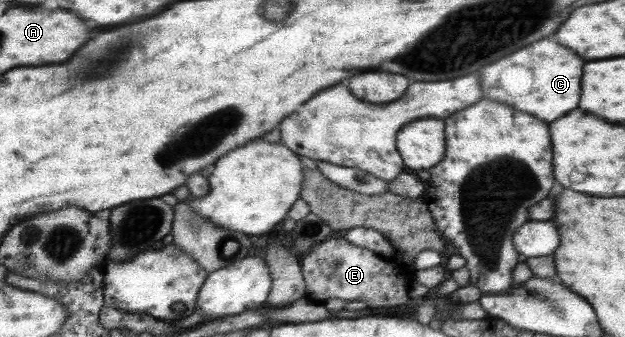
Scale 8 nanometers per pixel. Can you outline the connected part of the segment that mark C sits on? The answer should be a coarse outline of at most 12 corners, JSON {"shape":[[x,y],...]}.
{"shape":[[537,41],[479,71],[485,95],[541,121],[577,109],[583,59]]}

